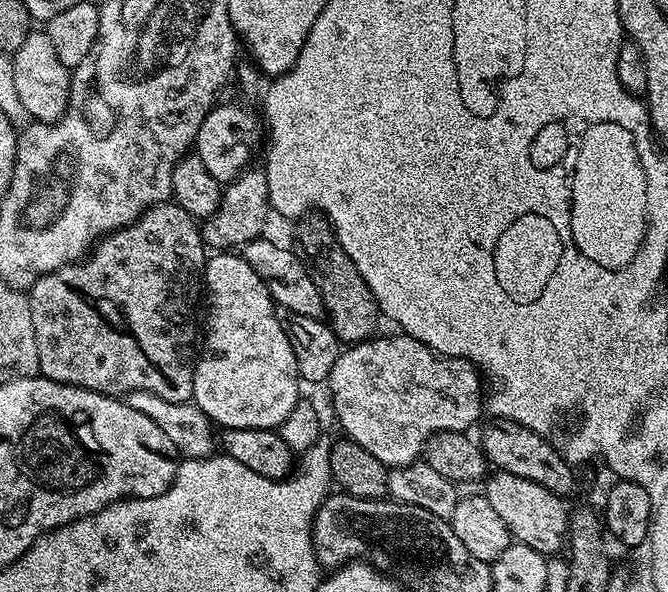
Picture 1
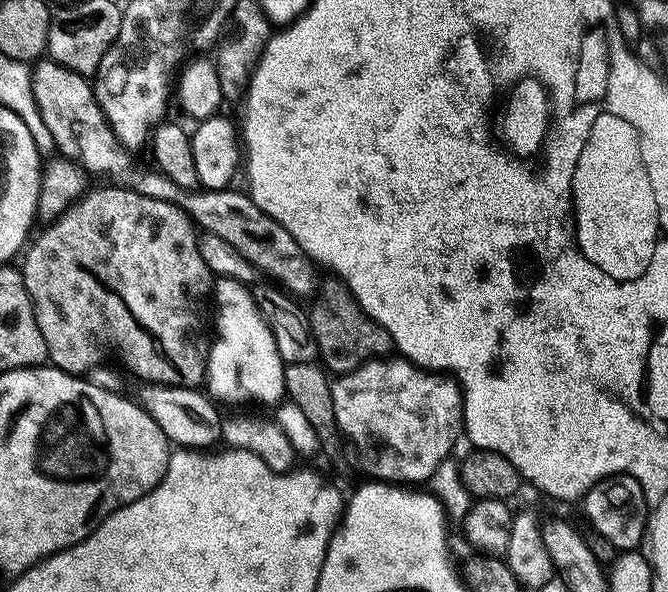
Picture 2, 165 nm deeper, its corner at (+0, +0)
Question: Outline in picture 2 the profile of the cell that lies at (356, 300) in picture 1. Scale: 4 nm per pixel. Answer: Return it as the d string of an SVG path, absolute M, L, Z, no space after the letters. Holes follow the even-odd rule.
M328 278L319 285L318 297L320 301L313 306L310 311L310 320L312 325L312 337L316 339L316 344L328 344L328 348L332 348L332 352L336 352L336 348L340 348L340 352L348 352L348 364L354 364L357 368L361 368L363 364L367 364L369 360L379 360L388 358L393 355L394 345L390 334L380 325L377 320L371 320L360 308L360 303L352 297L351 290L340 283L335 278Z

